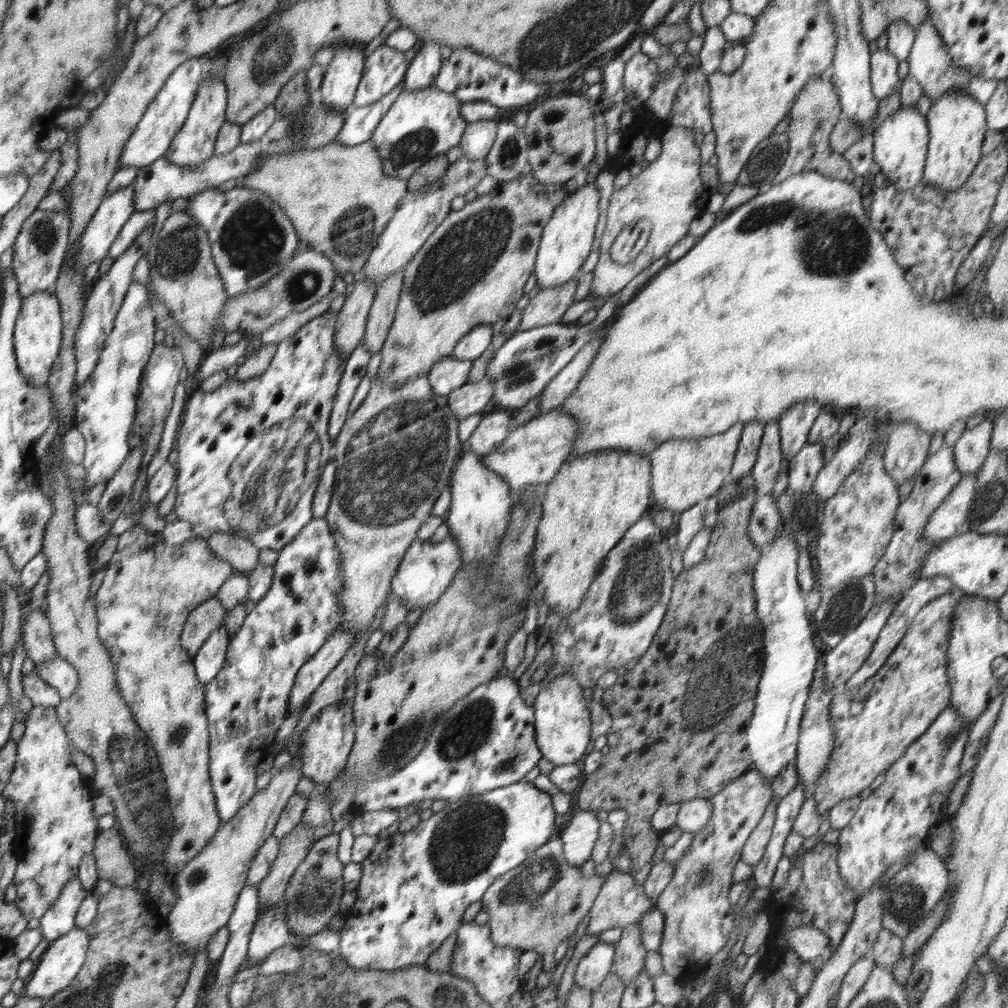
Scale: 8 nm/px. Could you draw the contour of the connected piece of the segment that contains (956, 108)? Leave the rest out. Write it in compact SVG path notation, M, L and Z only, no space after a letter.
M946 91L925 114L929 128L924 182L941 191L957 191L979 163L982 143L987 135L985 105L965 93Z

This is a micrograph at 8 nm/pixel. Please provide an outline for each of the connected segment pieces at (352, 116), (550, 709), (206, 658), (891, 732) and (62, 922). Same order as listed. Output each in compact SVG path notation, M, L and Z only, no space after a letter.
M399 82L386 96L372 104L358 108L350 105L347 108L346 122L336 141L346 146L356 146L371 140L373 130L403 90L404 83Z
M562 675L550 681L538 693L532 706L534 710L537 746L545 758L555 766L577 764L587 754L592 741L592 720L588 711L589 700L584 699L583 689L572 675Z
M221 623L195 655L197 679L204 685L215 679L222 670L227 660L231 637L226 624Z
M958 587L924 605L914 617L908 632L896 645L894 652L882 665L882 668L870 680L867 680L860 688L834 693L834 701L830 705L830 724L834 728L834 747L832 756L826 769L820 773L820 779L816 781L816 788L813 789L813 799L816 810L822 815L830 810L841 800L859 796L866 787L882 773L887 773L888 768L896 763L916 740L928 731L933 720L949 707L951 688L947 675L947 648L953 616L957 606L961 604L965 596Z
M77 878L70 880L54 906L39 919L43 938L53 942L76 927L75 916L78 907L88 895L89 892L84 890Z

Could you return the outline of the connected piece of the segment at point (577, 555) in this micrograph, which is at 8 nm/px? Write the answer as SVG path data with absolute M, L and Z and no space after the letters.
M600 451L568 460L547 483L542 502L542 516L535 534L533 574L536 584L544 586L544 600L549 613L570 615L583 602L592 581L598 576L602 561L622 540L624 533L651 508L651 462L646 454Z

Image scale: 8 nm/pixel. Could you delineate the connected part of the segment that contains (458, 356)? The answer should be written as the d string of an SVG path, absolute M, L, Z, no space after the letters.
M480 325L467 332L453 348L452 356L458 362L475 361L490 346L494 336L492 325Z

